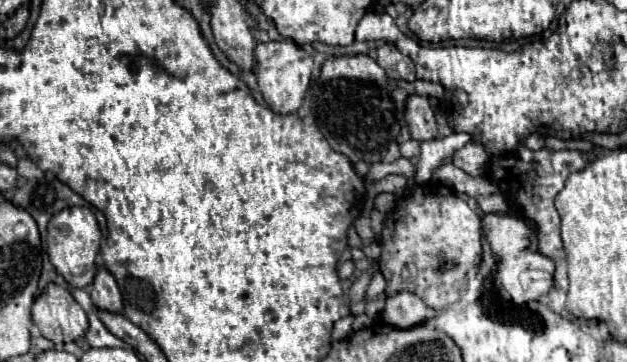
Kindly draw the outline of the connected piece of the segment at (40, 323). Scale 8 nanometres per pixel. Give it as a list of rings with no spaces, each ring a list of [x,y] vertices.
[[[49,284],[33,304],[33,322],[43,336],[55,342],[55,328],[61,328],[63,342],[81,340],[87,334],[87,314],[67,288]]]

